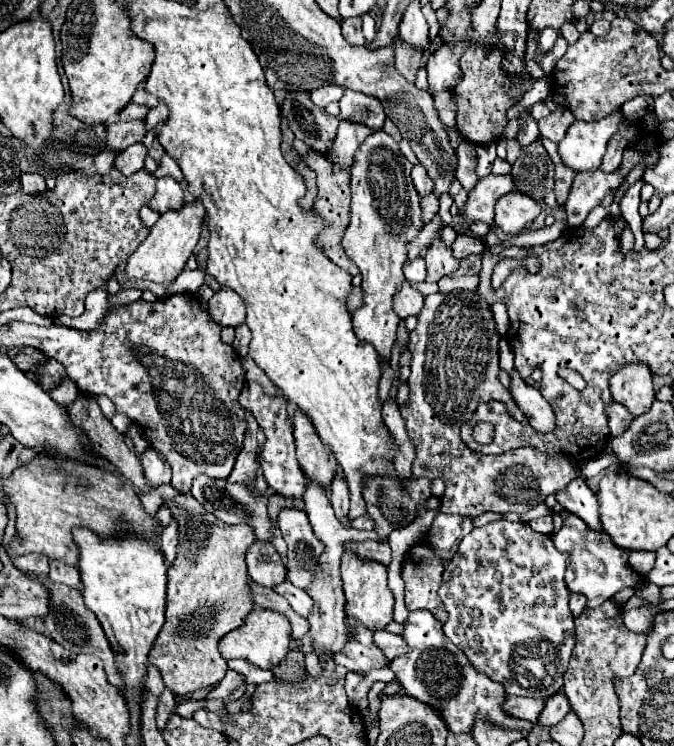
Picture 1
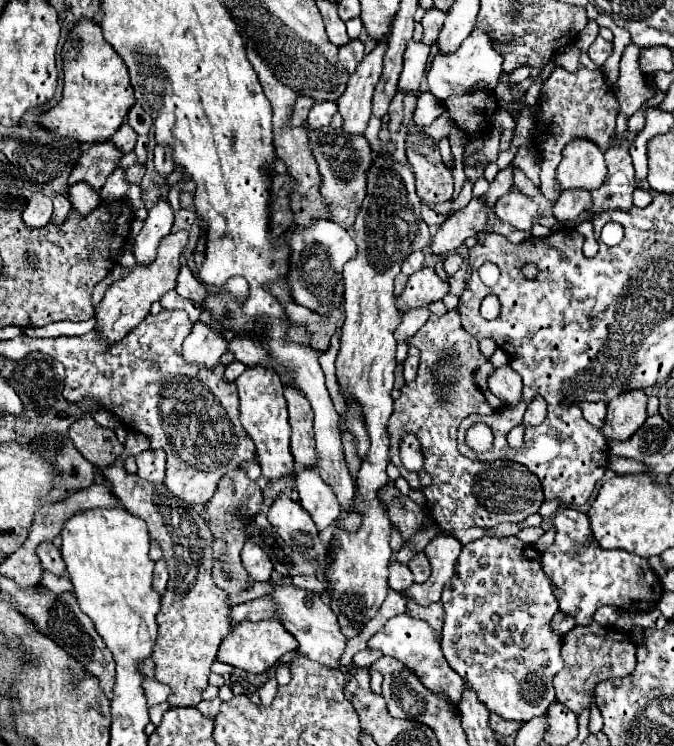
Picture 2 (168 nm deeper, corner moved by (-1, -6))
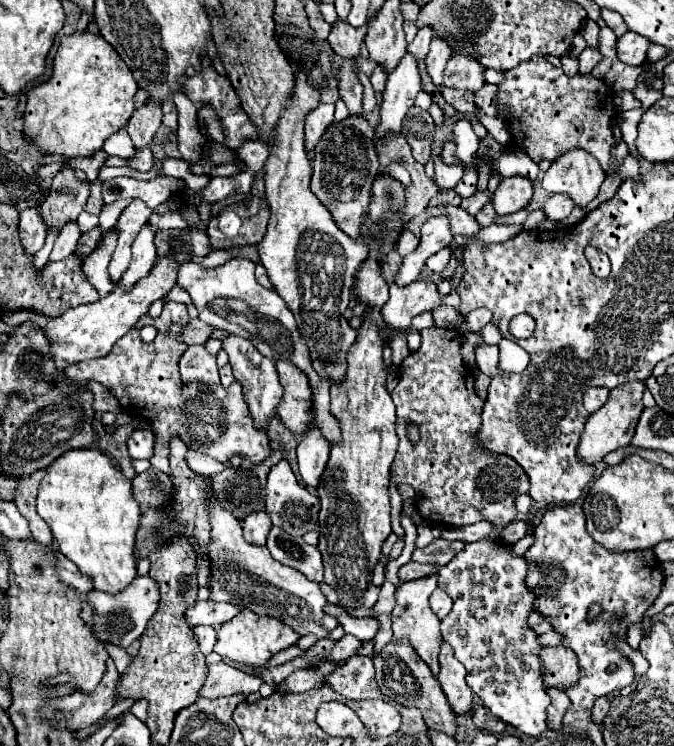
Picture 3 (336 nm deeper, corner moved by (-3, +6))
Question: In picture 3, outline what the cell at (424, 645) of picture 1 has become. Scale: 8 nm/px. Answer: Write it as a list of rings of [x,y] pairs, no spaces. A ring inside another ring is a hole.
[[[334,604],[324,606],[324,612],[338,620],[344,634],[352,634],[358,640],[370,640],[378,632],[376,618],[356,618],[356,616],[350,616],[350,612],[346,608],[340,608],[340,606],[334,606]]]

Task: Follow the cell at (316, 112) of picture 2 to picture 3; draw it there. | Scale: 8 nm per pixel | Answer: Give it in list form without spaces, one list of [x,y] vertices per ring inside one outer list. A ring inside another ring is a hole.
[[[320,104],[316,110],[312,110],[306,118],[306,152],[312,160],[312,152],[320,140],[320,136],[326,132],[326,128],[334,120],[334,104]]]

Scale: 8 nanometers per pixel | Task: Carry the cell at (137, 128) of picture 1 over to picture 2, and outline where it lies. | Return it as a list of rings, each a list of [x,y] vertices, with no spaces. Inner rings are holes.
[[[112,140],[82,144],[82,158],[78,160],[74,172],[70,174],[70,184],[84,180],[94,190],[100,190],[106,178],[116,170],[122,156],[124,156],[122,150],[114,146]]]

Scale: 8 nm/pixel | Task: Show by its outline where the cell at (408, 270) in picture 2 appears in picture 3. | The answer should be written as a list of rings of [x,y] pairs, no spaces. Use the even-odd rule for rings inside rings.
[[[404,230],[404,232],[400,234],[400,240],[398,240],[396,250],[398,250],[398,254],[400,254],[400,256],[406,256],[406,254],[414,252],[414,250],[416,250],[416,246],[418,246],[418,238],[416,238],[410,230]]]

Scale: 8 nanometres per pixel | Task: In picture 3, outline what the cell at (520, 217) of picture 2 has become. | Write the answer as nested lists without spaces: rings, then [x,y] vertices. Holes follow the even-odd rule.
[[[512,176],[500,182],[498,190],[494,192],[492,204],[498,214],[514,214],[530,204],[532,194],[534,194],[532,180],[524,176]]]

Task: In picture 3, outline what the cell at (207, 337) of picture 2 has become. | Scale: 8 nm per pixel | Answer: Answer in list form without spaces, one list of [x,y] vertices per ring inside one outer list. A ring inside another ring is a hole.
[[[188,346],[180,360],[180,380],[182,384],[220,384],[216,356],[210,356],[204,346]]]

